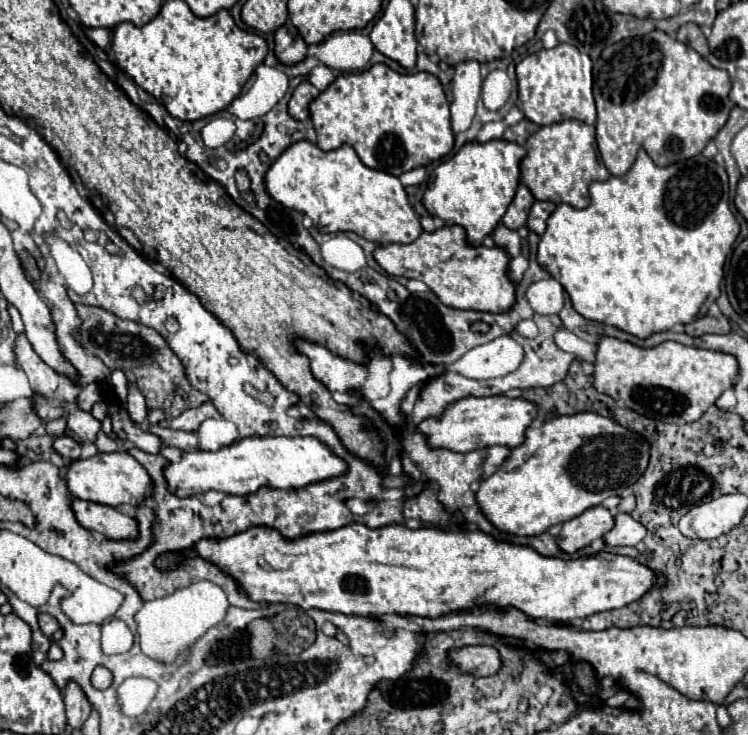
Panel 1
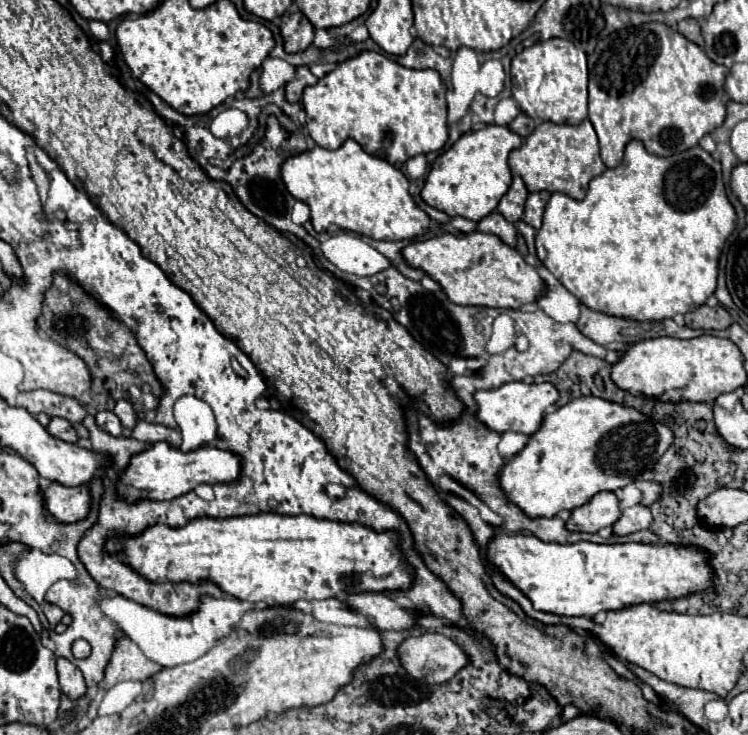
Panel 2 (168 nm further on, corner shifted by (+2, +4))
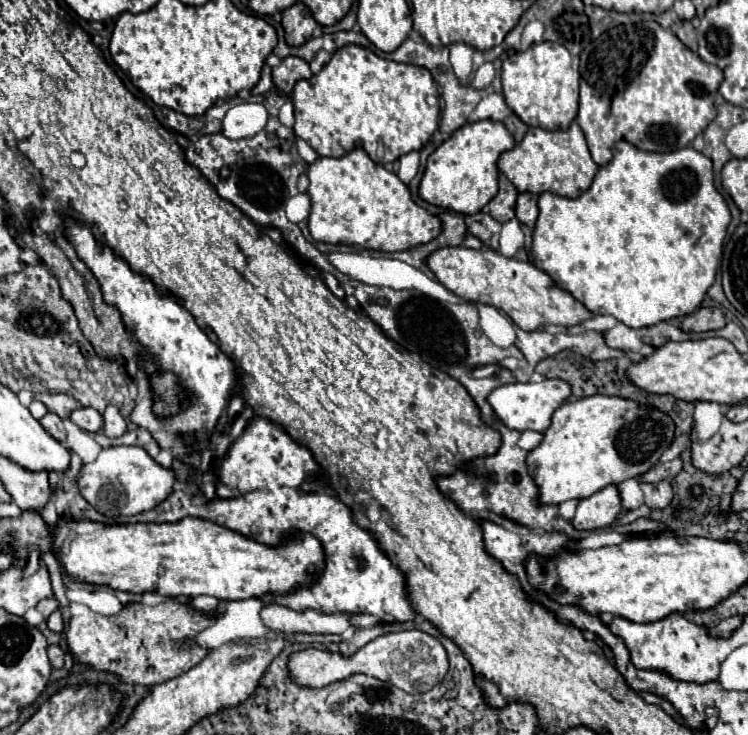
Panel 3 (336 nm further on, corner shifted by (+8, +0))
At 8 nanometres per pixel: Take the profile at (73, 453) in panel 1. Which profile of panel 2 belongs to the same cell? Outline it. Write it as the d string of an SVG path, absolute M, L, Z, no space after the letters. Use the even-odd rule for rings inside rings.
M52 417L46 429L48 429L50 435L54 435L54 437L66 441L66 443L76 443L78 441L78 435L76 435L72 423L64 417Z

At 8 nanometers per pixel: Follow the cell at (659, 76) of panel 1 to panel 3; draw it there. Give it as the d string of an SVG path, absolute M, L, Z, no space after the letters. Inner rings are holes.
M652 19L616 25L604 31L600 39L588 43L580 53L580 75L580 111L576 121L586 135L592 159L600 167L612 159L612 147L620 139L630 141L642 151L670 153L688 147L716 117L714 97L722 81L722 71L716 65L704 63L672 31L662 29Z

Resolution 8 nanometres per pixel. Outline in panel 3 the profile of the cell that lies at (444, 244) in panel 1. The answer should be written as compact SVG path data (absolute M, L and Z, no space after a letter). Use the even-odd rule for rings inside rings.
M442 247L428 255L426 265L436 275L436 279L454 295L462 297L468 303L482 303L502 309L524 331L534 331L542 325L570 327L592 317L592 313L582 303L578 303L568 291L560 289L548 273L534 267L532 263L504 257L502 253L492 251L488 247Z

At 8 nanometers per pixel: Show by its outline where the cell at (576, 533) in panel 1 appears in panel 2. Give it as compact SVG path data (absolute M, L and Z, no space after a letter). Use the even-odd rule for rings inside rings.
M600 491L590 503L576 507L566 521L568 531L598 533L602 527L614 525L620 519L620 501L612 491Z

